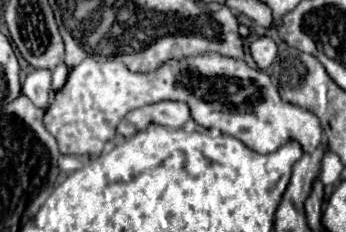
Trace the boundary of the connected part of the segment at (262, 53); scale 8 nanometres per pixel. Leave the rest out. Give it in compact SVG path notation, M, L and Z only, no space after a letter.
M258 37L258 39L254 39L252 45L250 45L250 53L252 53L256 65L258 65L262 71L266 71L266 69L270 69L270 65L274 63L278 49L276 49L276 43L274 43L270 37Z

